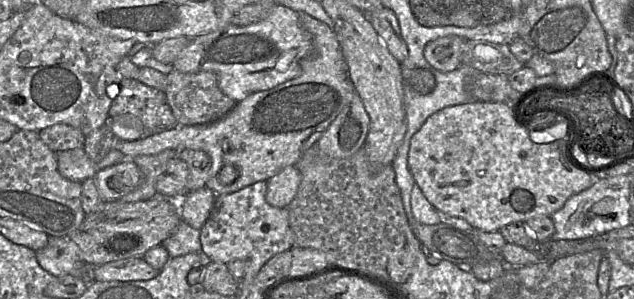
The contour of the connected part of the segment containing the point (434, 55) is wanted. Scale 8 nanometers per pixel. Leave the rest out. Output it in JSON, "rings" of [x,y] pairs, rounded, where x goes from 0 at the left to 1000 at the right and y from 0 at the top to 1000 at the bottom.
{"rings":[[[718,117],[689,127],[672,147],[667,184],[688,234],[699,244],[727,221],[727,177],[733,134]]]}

